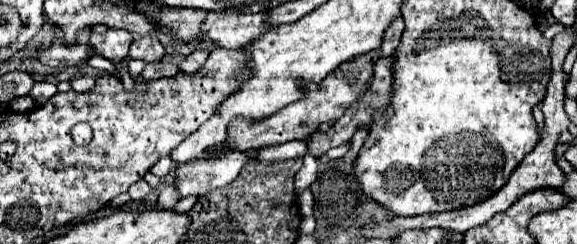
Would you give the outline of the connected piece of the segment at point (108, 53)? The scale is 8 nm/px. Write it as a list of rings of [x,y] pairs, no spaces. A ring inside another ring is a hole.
[[[90,29],[90,45],[98,55],[110,61],[124,61],[128,55],[128,47],[132,43],[132,35],[122,29],[108,29],[106,33],[96,33]]]

